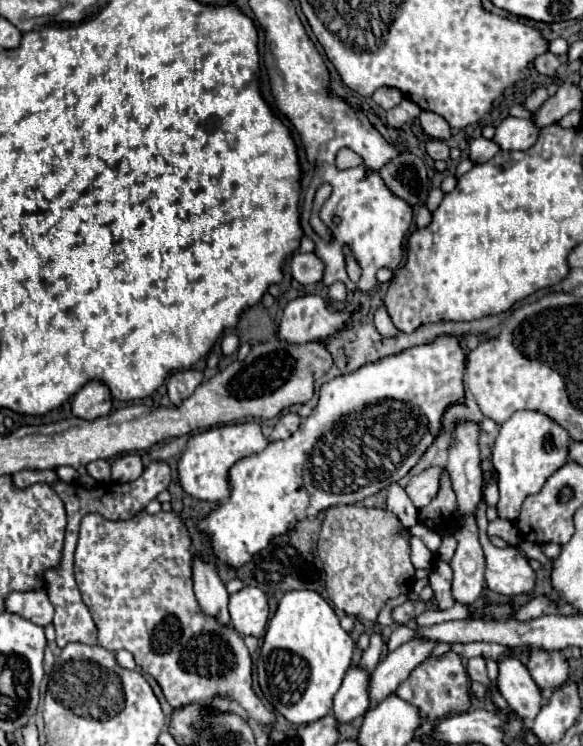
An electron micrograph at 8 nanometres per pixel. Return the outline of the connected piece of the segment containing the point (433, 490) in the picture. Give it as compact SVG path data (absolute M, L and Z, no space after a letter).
M432 466L422 474L410 478L410 484L406 486L406 494L410 496L410 500L418 510L428 506L428 502L432 502L432 498L438 494L442 472L444 472L442 466Z

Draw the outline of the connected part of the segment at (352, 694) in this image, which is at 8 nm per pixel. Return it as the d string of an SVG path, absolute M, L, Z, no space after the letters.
M352 666L346 672L344 682L336 692L334 704L332 704L332 714L338 720L338 724L352 722L354 718L362 716L368 710L366 688L368 688L368 674L362 668Z

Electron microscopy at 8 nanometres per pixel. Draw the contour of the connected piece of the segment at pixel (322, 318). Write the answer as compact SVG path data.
M300 296L284 308L278 338L290 344L324 340L344 328L346 320L348 316L344 312L332 312L320 296Z

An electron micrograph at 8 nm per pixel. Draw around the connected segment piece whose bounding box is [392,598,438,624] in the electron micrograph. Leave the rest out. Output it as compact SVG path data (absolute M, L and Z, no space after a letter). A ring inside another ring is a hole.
M432 598L430 602L424 602L424 600L410 602L410 600L408 600L408 602L404 602L402 606L394 608L392 616L394 616L394 622L396 622L396 624L406 624L406 622L414 620L416 616L420 616L422 612L426 612L426 610L438 610L436 598Z

